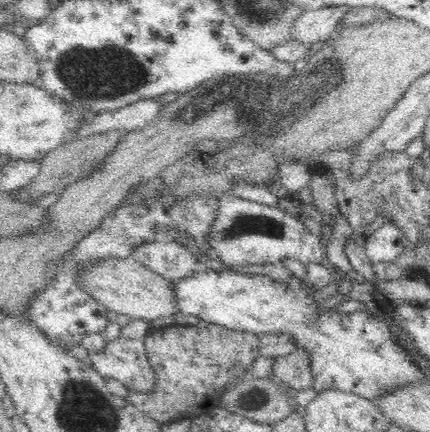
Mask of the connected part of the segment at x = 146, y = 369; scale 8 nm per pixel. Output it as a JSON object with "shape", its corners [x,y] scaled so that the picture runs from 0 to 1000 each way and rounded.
{"shape":[[[305,738],[284,759],[279,773],[265,787],[247,787],[244,806],[237,815],[205,817],[212,847],[240,873],[267,875],[293,894],[309,914],[344,919],[353,907],[363,884],[363,868],[353,845],[347,840],[337,813],[337,782],[342,769],[353,759],[347,743]]]}

